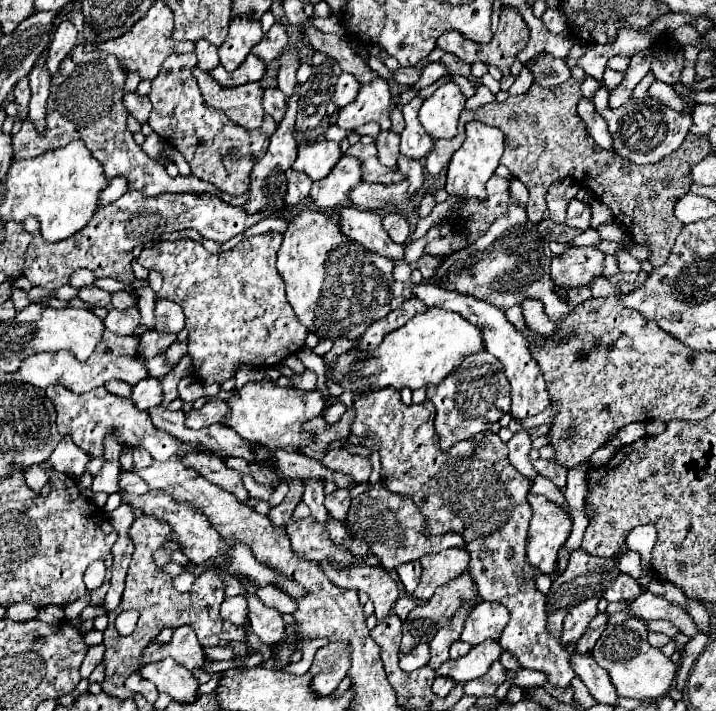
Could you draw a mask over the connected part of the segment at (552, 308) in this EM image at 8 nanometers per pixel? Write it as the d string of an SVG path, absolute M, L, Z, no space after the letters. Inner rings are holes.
M510 195L506 215L500 215L496 223L486 231L486 235L482 235L476 243L466 245L464 249L446 257L436 271L432 285L468 293L476 299L500 307L502 311L522 303L524 299L536 297L544 303L552 321L560 321L570 313L570 307L566 307L566 303L554 293L554 283L550 279L550 259L552 253L548 249L548 241L538 235L538 227L530 223L524 205L520 205Z

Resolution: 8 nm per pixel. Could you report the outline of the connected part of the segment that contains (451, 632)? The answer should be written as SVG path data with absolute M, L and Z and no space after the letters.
M466 603L460 611L458 611L458 615L446 625L446 627L442 627L438 633L436 633L436 637L432 639L432 643L430 643L430 663L428 663L428 667L430 669L440 669L440 665L444 663L444 661L448 661L448 649L450 649L450 645L454 643L454 641L458 641L458 637L460 637L460 633L462 633L462 625L464 625L464 619L468 617L468 613L472 611L472 607L474 607L474 603Z

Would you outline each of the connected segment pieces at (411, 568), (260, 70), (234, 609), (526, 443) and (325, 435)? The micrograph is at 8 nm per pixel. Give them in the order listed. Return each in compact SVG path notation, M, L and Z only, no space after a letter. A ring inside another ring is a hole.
M412 561L412 563L400 565L396 571L398 571L400 581L404 583L404 589L412 595L412 591L414 591L414 589L416 589L416 585L420 583L420 573L422 573L420 561Z
M248 55L248 59L232 73L226 73L222 65L218 65L214 71L210 71L210 75L222 85L222 87L238 87L244 85L248 81L260 81L266 73L266 63L262 63L262 59L256 59L256 55Z
M228 597L224 603L222 603L222 617L224 619L232 619L234 625L242 627L244 623L248 623L248 601L246 597Z
M520 431L520 433L514 433L514 437L508 441L508 449L510 449L510 463L530 481L534 483L534 475L538 475L532 467L532 461L530 461L530 449L532 449L532 439L526 431Z
M348 409L342 419L334 425L328 425L324 417L312 419L310 423L306 423L306 427L302 427L304 431L310 431L310 435L314 435L314 443L302 447L302 453L314 459L322 459L330 447L330 443L346 439L350 435L350 427L354 423L354 409Z

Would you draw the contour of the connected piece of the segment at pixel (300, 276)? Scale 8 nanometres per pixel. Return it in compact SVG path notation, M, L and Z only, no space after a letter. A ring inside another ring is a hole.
M304 207L284 233L276 267L286 283L286 295L298 321L320 339L356 339L370 323L390 311L394 263L346 239L340 233L336 215Z

